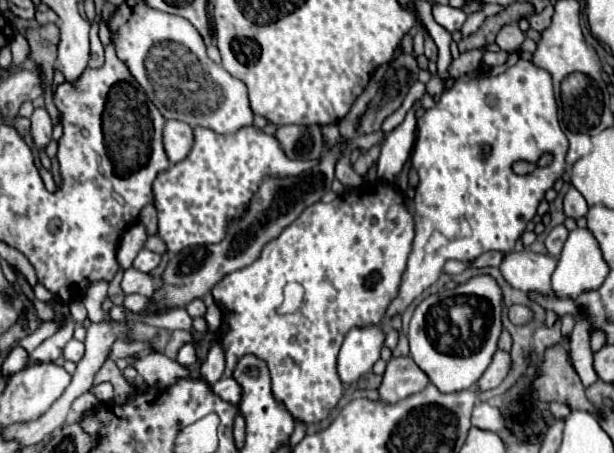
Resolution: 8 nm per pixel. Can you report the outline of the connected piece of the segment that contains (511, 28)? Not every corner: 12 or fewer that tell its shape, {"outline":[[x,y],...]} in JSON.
{"outline":[[515,23],[503,25],[495,45],[513,51],[525,35]]}

